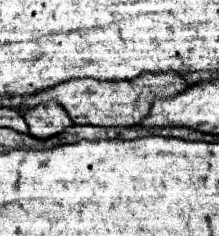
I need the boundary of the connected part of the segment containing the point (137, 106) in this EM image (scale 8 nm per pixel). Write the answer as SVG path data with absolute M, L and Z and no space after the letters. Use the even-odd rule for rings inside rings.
M161 72L161 74L141 74L133 80L119 80L119 82L103 82L103 80L93 80L93 78L75 78L61 82L49 90L37 92L29 96L29 100L23 104L25 106L35 106L41 102L55 100L61 104L71 120L75 124L93 124L93 126L139 126L143 118L149 116L151 104L155 98L173 98L179 92L187 90L189 84L185 78L181 78L175 72Z

